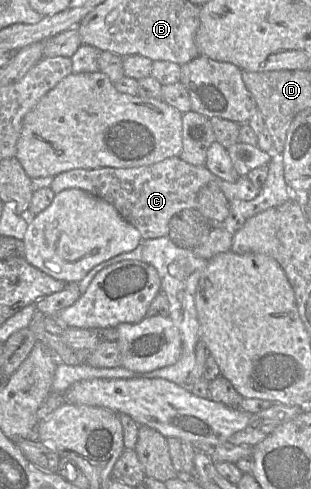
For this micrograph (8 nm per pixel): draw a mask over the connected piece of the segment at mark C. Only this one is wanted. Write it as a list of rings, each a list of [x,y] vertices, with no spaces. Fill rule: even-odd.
[[[178,156],[139,167],[73,169],[54,176],[50,188],[55,194],[65,189],[78,188],[104,199],[140,231],[143,240],[147,240],[168,236],[170,219],[184,209],[196,209],[198,192],[210,182],[215,182],[229,201],[250,201],[256,198],[261,189],[248,177],[228,182],[205,166],[191,165]]]

